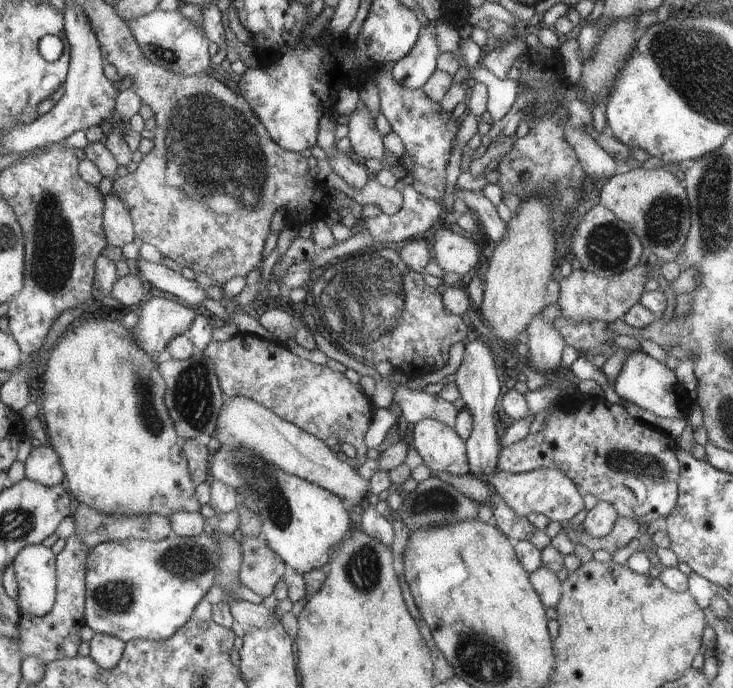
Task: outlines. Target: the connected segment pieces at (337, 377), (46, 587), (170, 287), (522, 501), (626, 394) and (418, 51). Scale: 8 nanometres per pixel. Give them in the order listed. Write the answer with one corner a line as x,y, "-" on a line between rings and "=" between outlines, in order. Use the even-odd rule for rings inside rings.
238,332
226,341
213,339
203,353
212,360
227,398
246,396
323,440
330,448
346,442
352,444
358,460
367,461
364,434
372,420
372,406
360,392
360,386
350,382
344,373
300,358
277,340
267,340
251,333
=
29,545
12,560
18,583
21,614
42,618
53,610
56,594
56,568
50,548
=
141,257
136,261
136,274
140,280
146,280
147,284
155,291
167,292
177,296
190,306
200,306
206,300
207,288
198,286
196,281
191,282
188,273
177,273
164,264
148,262
=
541,468
530,473
507,473
497,470
490,476
482,476
482,481
521,517
526,517
532,512
544,514
546,518
556,522
568,522
584,509
584,500
576,484
566,474
562,474
562,470
=
632,351
622,372
618,374
618,378
614,381
614,390
620,398
636,404
642,410
650,410
656,416
674,419
686,419
688,416
686,394
675,375
675,371
643,351
=
428,21
428,26
422,27
421,36
413,50
394,65
394,80
404,88
421,88
437,70
437,58
440,53
436,26

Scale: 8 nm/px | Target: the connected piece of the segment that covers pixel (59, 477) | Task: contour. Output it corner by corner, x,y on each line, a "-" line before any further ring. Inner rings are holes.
40,446
31,450
24,462
25,478
50,487
65,482
65,474
53,447

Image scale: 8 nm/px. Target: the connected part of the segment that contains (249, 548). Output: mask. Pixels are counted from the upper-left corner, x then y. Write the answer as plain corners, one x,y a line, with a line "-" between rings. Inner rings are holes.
262,533
253,536
244,534
241,542
241,550
244,558
241,562
240,583
247,586
257,595
262,597
270,596
276,590
277,583
285,576
287,571
286,564
277,560
274,561
275,552
270,548

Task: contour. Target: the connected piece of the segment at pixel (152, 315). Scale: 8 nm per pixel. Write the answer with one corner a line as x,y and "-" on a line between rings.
164,296
150,297
137,311
139,320
134,327
136,346
157,362
171,340
188,332
197,316
194,311

